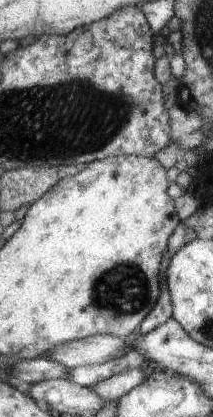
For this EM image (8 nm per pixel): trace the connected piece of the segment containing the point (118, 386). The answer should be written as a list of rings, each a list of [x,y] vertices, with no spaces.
[[[146,365],[139,368],[129,368],[123,373],[90,385],[90,388],[105,401],[117,401],[123,394],[129,393],[129,391],[145,380],[147,373],[148,368]]]

